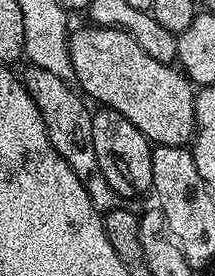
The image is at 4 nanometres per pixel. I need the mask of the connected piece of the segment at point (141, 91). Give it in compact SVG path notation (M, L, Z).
M89 26L90 28L75 27L70 34L70 57L72 70L77 87L87 97L95 100L95 105L116 110L119 116L128 118L136 130L140 130L143 138L157 146L186 146L193 141L196 135L194 126L194 98L195 85L186 78L186 73L175 67L174 64L156 62L132 34L128 34L117 26Z

